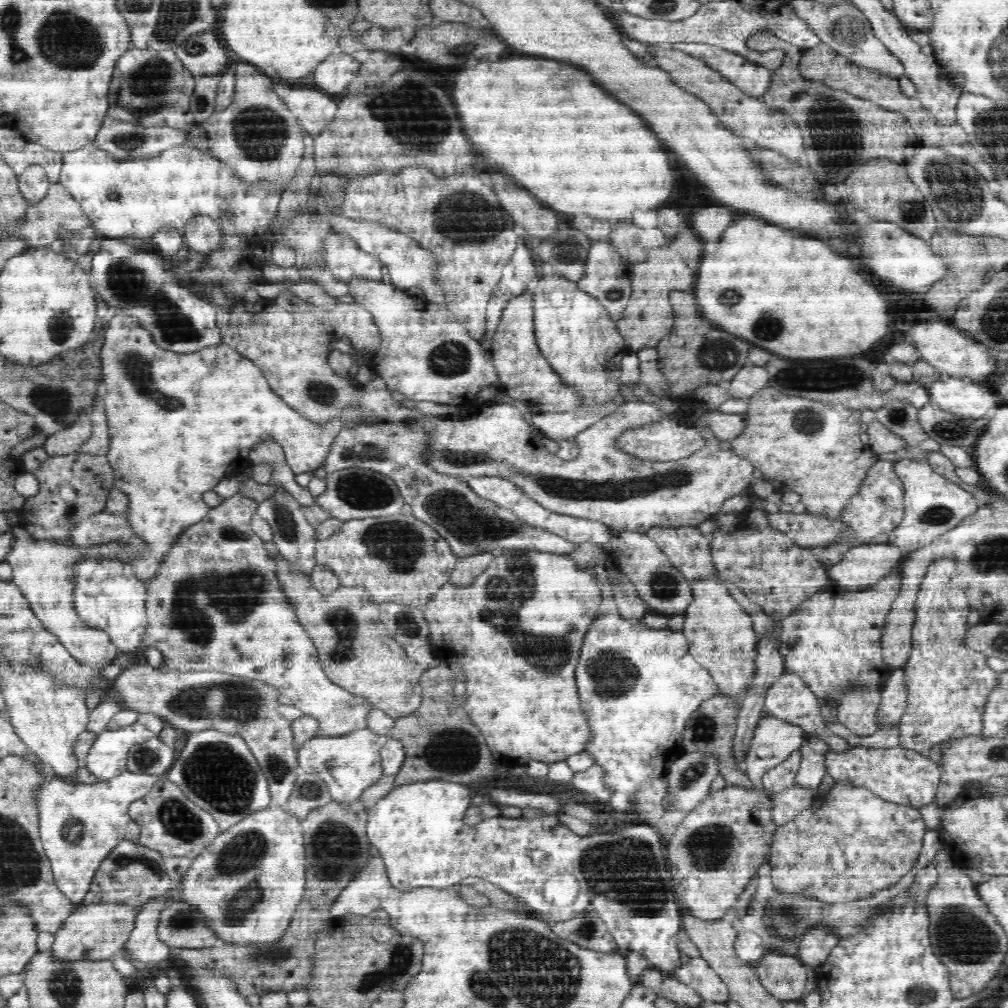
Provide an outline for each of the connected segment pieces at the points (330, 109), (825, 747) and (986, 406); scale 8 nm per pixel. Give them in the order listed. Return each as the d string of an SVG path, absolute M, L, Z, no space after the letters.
M272 80L270 88L274 94L282 98L300 126L304 126L308 133L314 136L324 126L324 122L328 122L336 112L336 100L318 88L314 90L310 86L292 86L292 84L288 86L276 80Z
M807 733L797 751L801 759L795 780L800 785L818 787L825 774L826 754L830 752L828 739L816 733Z
M942 375L942 378L932 380L926 389L933 404L964 416L984 417L990 408L1000 404L1000 402L996 402L998 397L994 392L990 392L990 388L986 388L986 386L982 386L978 382L968 382L964 378L956 378L956 376L946 378L946 375Z

